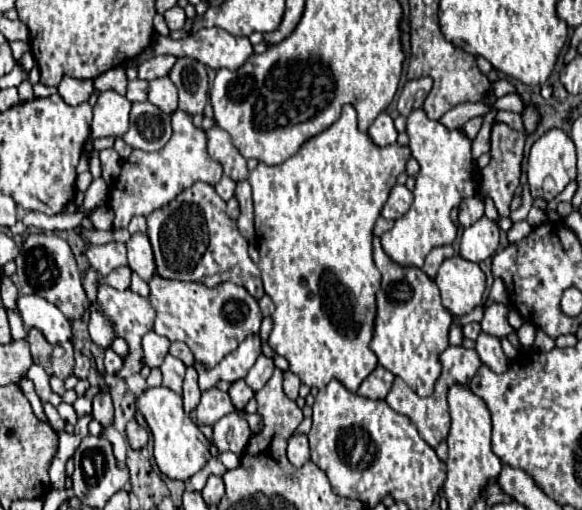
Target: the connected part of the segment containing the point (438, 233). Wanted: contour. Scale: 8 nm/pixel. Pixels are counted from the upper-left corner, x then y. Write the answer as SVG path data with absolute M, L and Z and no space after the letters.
M414 109L414 113L410 113L410 119L418 121L422 119L424 125L406 125L406 133L410 137L410 149L412 149L412 155L414 159L420 163L420 173L416 175L416 189L414 189L414 203L412 207L408 209L406 215L402 215L400 219L396 219L394 227L390 231L386 231L382 235L382 247L384 251L400 265L412 265L412 267L422 267L424 263L424 257L430 253L432 247L438 247L438 245L448 245L456 239L456 225L452 223L450 219L450 211L454 207L460 205L460 201L464 197L472 197L476 195L476 185L478 185L478 179L476 179L476 169L472 165L472 151L470 151L470 145L472 141L462 133L462 129L448 129L444 125L428 125L428 121L436 121L436 119L430 119L424 109Z

